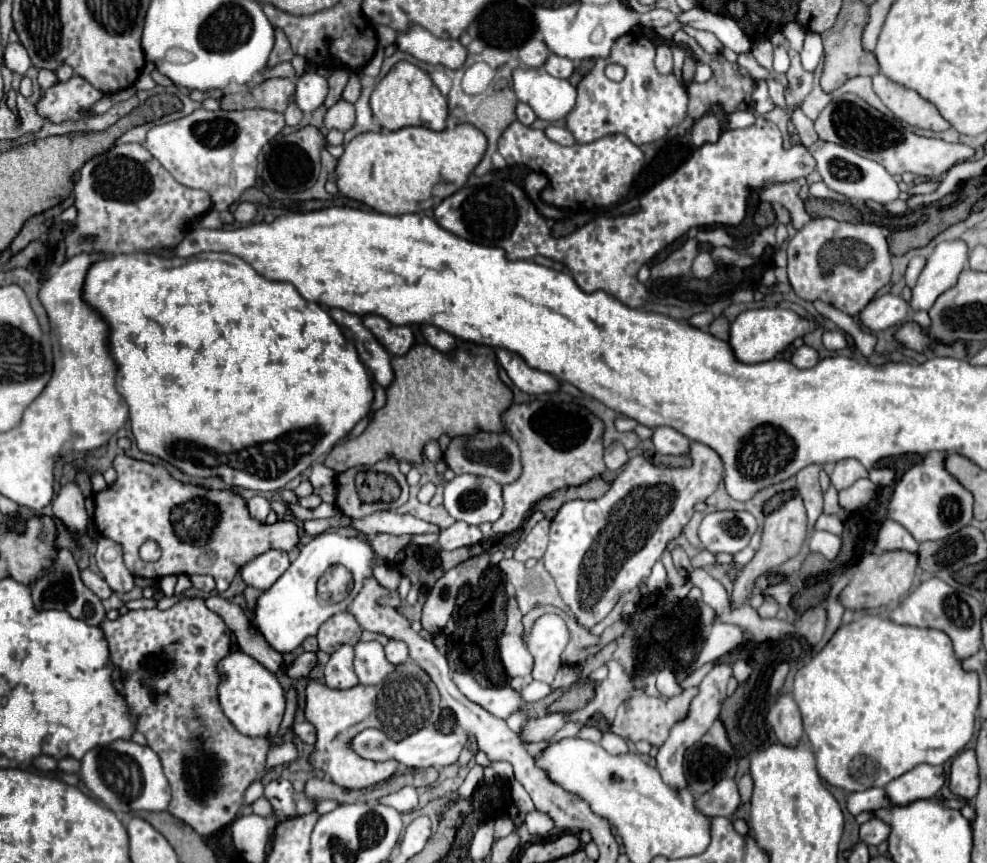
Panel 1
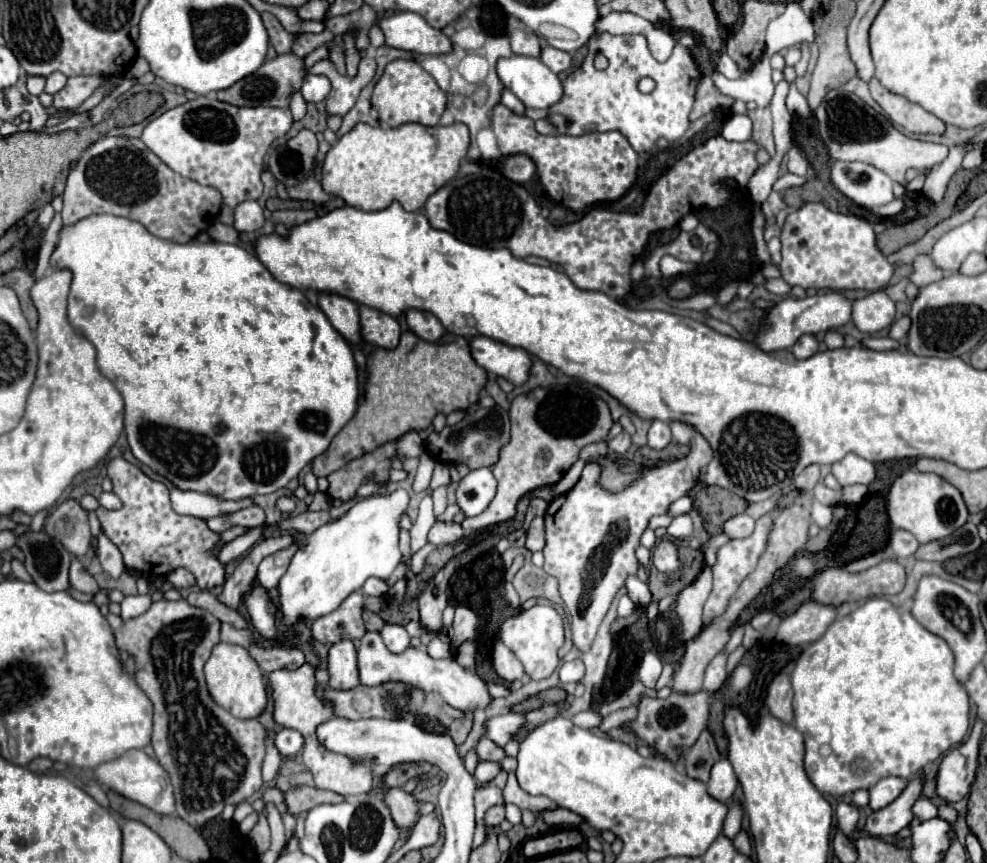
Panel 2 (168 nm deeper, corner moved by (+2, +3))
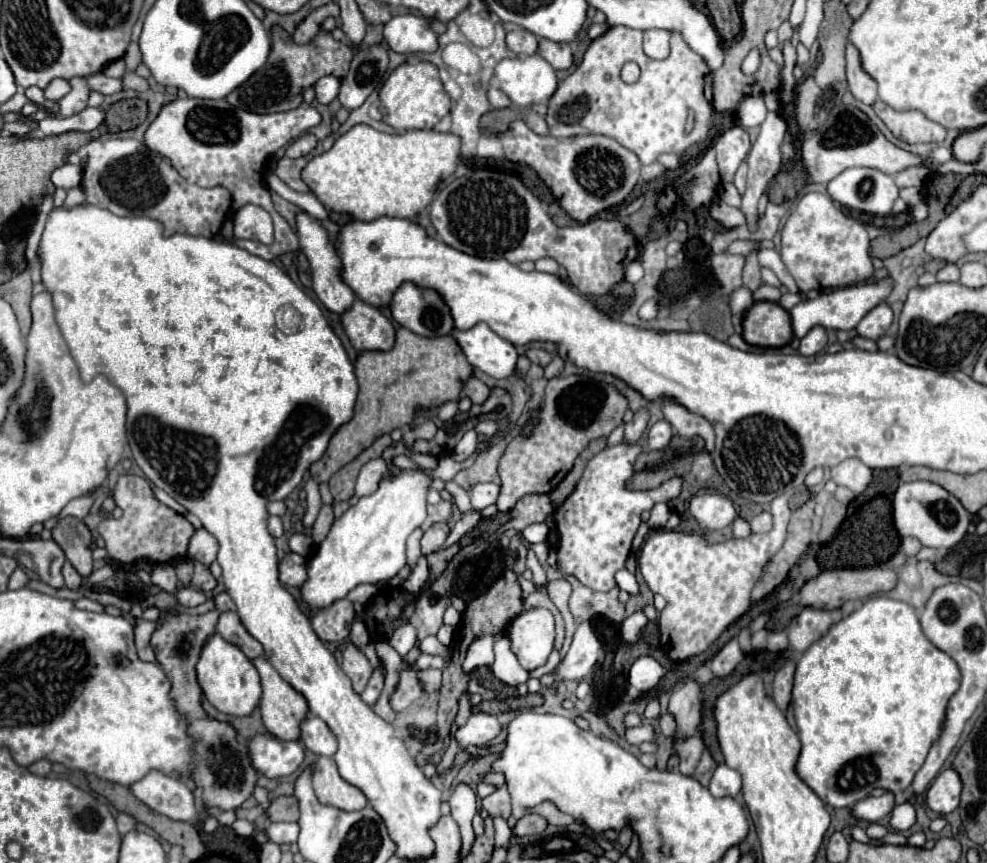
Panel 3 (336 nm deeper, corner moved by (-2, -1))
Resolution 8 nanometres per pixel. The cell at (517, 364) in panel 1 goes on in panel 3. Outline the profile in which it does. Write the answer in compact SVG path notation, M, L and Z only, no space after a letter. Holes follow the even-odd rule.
M476 325L468 331L454 329L454 337L474 369L484 371L494 379L508 379L516 371L520 357L516 347L488 329L488 325Z

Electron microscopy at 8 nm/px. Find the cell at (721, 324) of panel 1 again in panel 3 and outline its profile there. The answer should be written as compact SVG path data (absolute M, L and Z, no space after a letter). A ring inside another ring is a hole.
M752 251L746 257L746 267L744 267L744 287L750 291L756 291L760 285L760 265L756 261L756 251Z

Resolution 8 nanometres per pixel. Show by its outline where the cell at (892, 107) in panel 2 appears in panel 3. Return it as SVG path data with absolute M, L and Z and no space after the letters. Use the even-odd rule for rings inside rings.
M876 101L874 111L886 123L886 127L902 141L942 143L946 139L946 129L930 121L922 111L896 111L884 105L884 101Z

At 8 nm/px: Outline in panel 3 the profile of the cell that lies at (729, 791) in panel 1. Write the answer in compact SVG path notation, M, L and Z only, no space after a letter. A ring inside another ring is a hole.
M718 765L708 789L714 797L736 797L740 793L740 773L728 765Z

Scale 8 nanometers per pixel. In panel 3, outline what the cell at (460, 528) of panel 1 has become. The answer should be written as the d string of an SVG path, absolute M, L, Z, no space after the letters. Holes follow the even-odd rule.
M434 523L422 537L422 553L428 555L428 553L434 553L442 547L442 543L446 541L450 529L446 523Z

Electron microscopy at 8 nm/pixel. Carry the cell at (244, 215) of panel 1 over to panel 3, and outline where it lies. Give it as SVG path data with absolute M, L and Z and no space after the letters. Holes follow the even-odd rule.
M244 205L236 211L234 217L234 237L236 239L252 239L264 245L274 241L272 235L272 217L258 205Z

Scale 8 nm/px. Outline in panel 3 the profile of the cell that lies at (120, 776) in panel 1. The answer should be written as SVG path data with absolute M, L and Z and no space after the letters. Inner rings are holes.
M150 771L140 781L132 783L130 791L160 815L174 821L196 821L192 791L182 781L162 771Z

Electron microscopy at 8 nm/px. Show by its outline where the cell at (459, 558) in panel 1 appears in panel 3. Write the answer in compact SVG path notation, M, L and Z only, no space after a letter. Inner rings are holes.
M438 551L438 553L430 553L430 555L428 555L428 565L430 565L430 581L436 581L436 579L442 575L442 571L444 571L446 563L448 563L448 559L446 559L440 551Z

